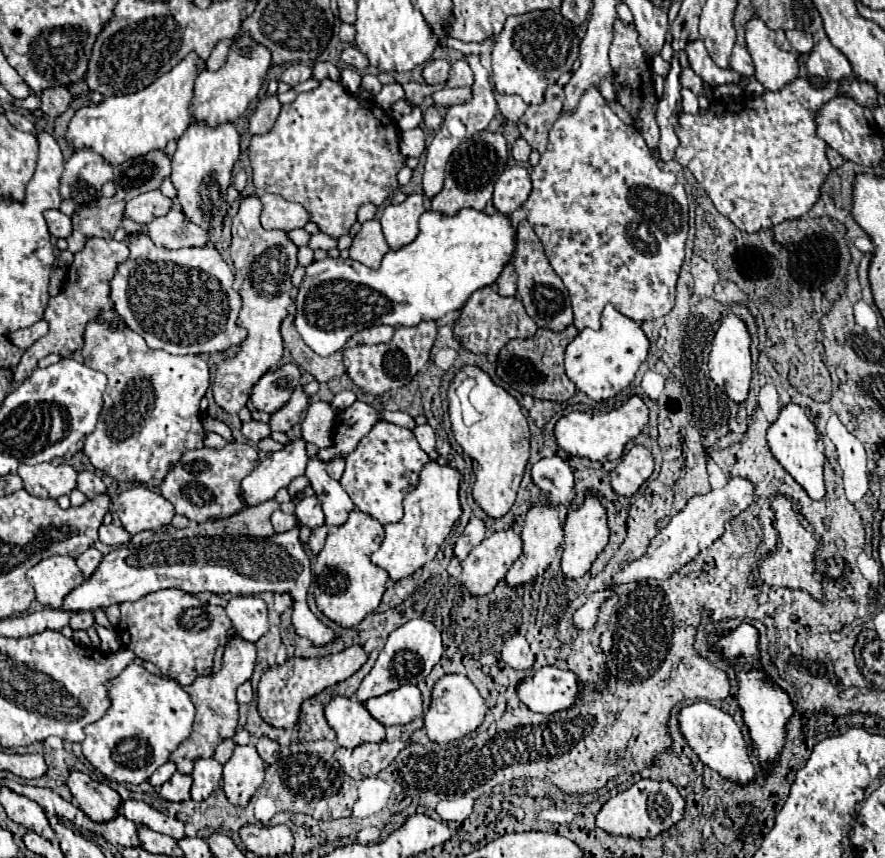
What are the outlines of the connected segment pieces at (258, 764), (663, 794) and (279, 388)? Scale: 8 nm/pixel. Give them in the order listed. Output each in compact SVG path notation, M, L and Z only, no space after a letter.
M236 745L230 761L224 765L222 789L236 807L246 807L250 797L264 781L264 763L252 745Z
M640 779L632 787L616 793L602 805L602 809L596 815L596 825L604 831L610 831L612 835L630 835L636 839L644 839L670 829L676 821L682 819L682 813L684 799L670 781Z
M284 365L272 373L262 375L262 379L252 389L252 403L256 409L274 413L286 405L294 387L300 385L300 371L296 365Z

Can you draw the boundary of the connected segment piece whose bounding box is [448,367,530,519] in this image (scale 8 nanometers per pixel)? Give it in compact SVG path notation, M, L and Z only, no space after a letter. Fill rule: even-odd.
M464 367L456 379L452 381L448 389L448 401L450 401L450 421L452 421L452 431L462 447L462 451L472 459L472 469L474 469L474 487L472 487L472 497L474 501L482 507L482 511L492 517L500 519L504 517L510 507L514 505L516 491L522 481L524 467L530 457L530 431L528 431L528 421L522 415L522 409L518 401L506 393L502 387L494 385L492 379L478 367ZM472 377L480 387L484 389L484 419L474 423L472 427L466 427L462 421L462 407L460 401L456 405L456 387L466 379Z

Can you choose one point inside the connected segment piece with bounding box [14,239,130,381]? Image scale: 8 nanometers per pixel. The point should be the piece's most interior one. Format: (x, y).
(87, 294)

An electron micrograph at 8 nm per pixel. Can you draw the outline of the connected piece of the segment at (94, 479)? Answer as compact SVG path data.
M82 471L78 473L78 489L88 497L94 499L100 493L106 493L106 485L102 483L102 479L90 471Z

